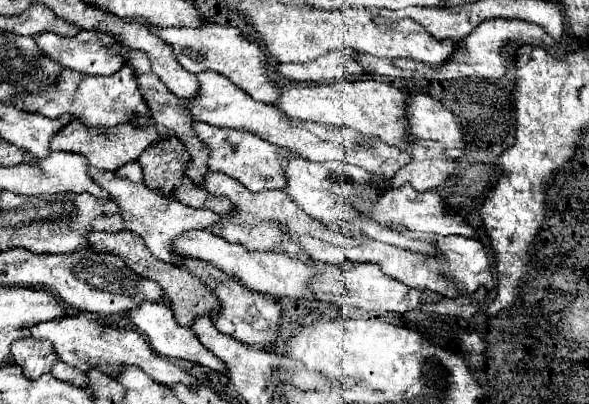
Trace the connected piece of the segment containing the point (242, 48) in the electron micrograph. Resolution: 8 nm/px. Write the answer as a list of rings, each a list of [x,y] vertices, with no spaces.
[[[124,18],[126,22],[138,22],[146,26],[152,34],[158,34],[158,38],[166,40],[166,44],[172,46],[174,56],[178,58],[180,66],[190,70],[190,72],[200,72],[200,70],[214,70],[218,74],[224,74],[230,78],[238,88],[242,88],[246,94],[250,94],[258,102],[274,102],[278,98],[280,86],[276,80],[272,80],[268,68],[266,68],[266,58],[256,40],[250,40],[246,34],[242,34],[238,28],[232,26],[218,26],[218,24],[206,24],[206,26],[196,26],[196,28],[178,28],[172,26],[170,30],[162,30],[162,26],[150,26],[144,18]]]

